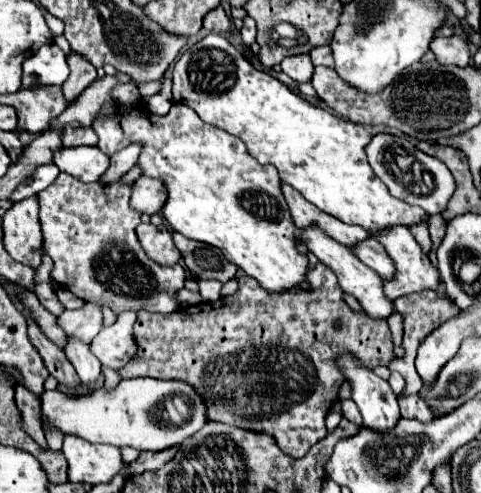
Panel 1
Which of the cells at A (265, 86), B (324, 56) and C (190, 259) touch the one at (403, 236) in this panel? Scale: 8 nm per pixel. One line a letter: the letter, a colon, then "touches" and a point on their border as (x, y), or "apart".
A: touches (392, 227)
B: apart
C: apart

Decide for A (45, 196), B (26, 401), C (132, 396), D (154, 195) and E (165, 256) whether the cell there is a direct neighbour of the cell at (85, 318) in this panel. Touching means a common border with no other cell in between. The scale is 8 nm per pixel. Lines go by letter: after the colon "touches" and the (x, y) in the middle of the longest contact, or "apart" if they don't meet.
A: touches (94, 302)
B: apart
C: apart
D: apart
E: apart

